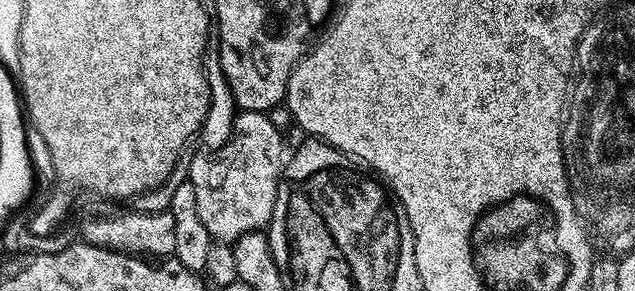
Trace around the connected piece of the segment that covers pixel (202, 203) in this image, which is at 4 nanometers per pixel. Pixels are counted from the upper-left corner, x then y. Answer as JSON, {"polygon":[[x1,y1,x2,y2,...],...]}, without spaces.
{"polygon":[[239,111,233,121,231,140,221,149,191,159,189,182,197,197,197,217,212,240,234,244,245,233,266,228,273,213,274,198,281,194,283,135,265,111]]}

